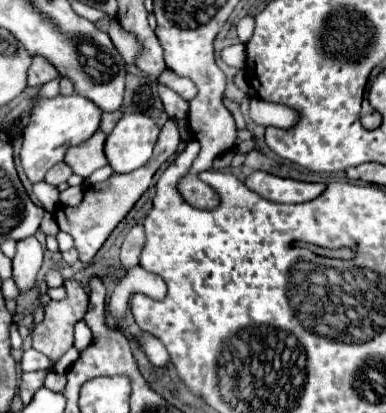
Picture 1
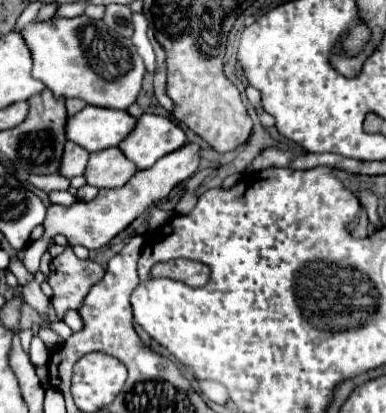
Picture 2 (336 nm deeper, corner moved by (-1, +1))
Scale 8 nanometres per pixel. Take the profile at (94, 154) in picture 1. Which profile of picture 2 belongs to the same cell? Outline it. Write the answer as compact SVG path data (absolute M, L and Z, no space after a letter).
M103 149L89 155L89 163L85 169L85 179L93 187L121 187L125 185L137 167L117 149Z

